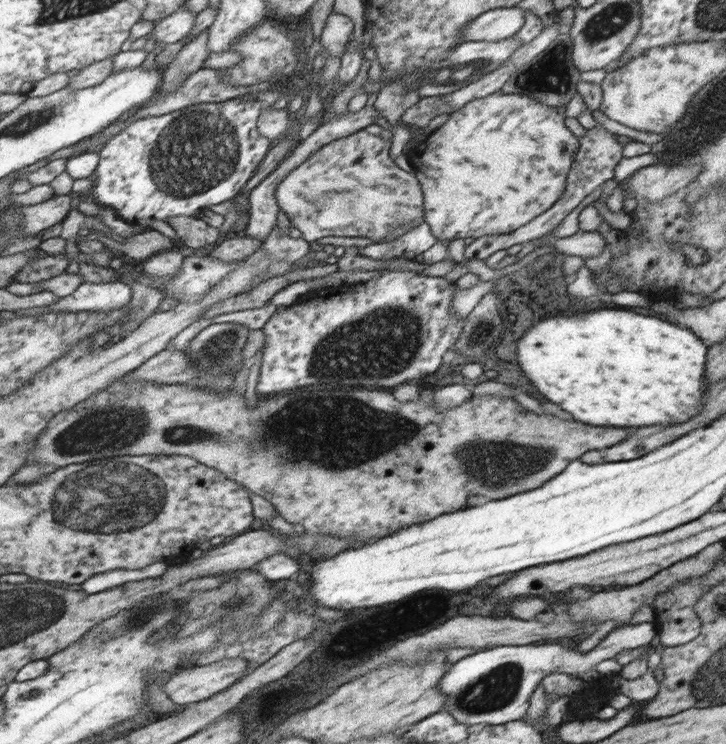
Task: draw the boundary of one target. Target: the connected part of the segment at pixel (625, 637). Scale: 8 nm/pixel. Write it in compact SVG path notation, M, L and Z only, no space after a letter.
M654 622L625 624L612 628L593 649L579 653L576 648L543 644L543 646L495 646L476 651L450 664L438 684L438 692L446 696L440 710L444 710L459 724L499 725L519 720L527 710L527 700L537 688L539 680L549 672L577 674L588 683L597 680L601 674L595 671L595 664L607 658L614 658L622 650L646 646L653 640L657 625Z

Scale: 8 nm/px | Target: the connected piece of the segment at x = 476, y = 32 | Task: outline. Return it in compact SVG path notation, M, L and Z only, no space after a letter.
M517 7L493 8L477 16L461 30L465 41L495 42L514 35L524 23L525 10Z

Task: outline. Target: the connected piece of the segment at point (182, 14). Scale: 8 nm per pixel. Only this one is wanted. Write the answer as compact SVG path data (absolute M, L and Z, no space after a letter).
M187 5L179 7L173 11L167 18L159 22L155 22L155 27L151 31L151 35L156 41L165 44L179 42L185 38L194 28L198 19L198 12L187 8Z

